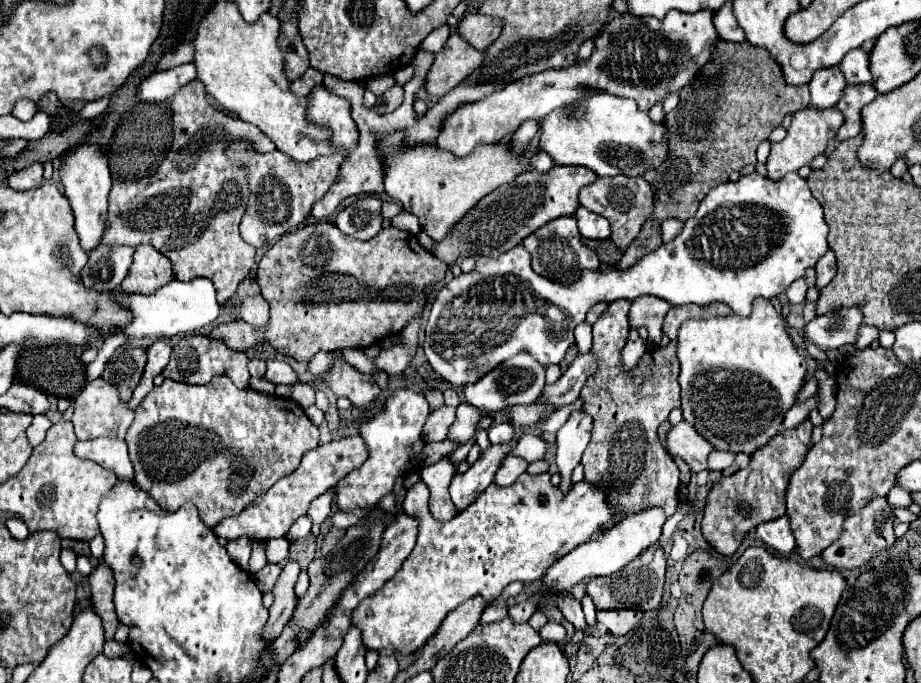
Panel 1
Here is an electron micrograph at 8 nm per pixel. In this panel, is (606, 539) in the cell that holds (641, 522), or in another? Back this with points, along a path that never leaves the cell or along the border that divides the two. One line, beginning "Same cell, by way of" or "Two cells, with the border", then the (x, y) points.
Same cell, by way of (625, 534)

